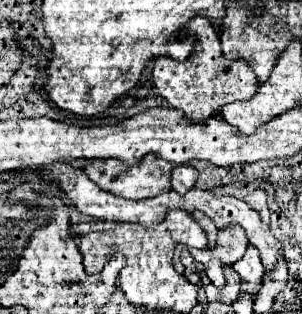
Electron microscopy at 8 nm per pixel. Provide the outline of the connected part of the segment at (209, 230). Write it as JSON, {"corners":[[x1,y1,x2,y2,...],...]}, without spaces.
{"corners":[[200,216,198,224,202,226,202,230,204,230,206,238,208,238,208,246,214,246,214,242,216,242,216,226,214,226,214,222,210,222,210,218,206,218,206,216]]}

